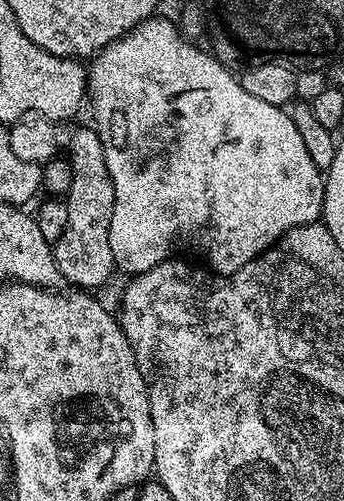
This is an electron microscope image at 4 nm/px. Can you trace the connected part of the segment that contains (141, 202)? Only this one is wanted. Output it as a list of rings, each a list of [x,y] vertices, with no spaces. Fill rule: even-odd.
[[[151,17],[136,25],[131,31],[112,41],[103,51],[93,56],[88,63],[88,107],[94,110],[92,126],[98,132],[104,161],[108,165],[108,173],[114,186],[114,208],[112,221],[108,229],[108,241],[112,249],[114,266],[119,272],[133,277],[152,269],[157,263],[171,258],[174,246],[182,242],[184,246],[199,247],[206,254],[209,270],[215,275],[234,275],[248,261],[262,255],[274,246],[283,235],[300,225],[319,222],[322,214],[322,202],[326,196],[326,185],[323,172],[312,161],[308,149],[304,149],[304,141],[300,138],[296,125],[289,114],[276,105],[268,105],[268,101],[260,101],[248,93],[240,82],[239,76],[220,60],[214,58],[209,50],[201,51],[193,47],[191,40],[180,30],[179,24],[170,19]]]

